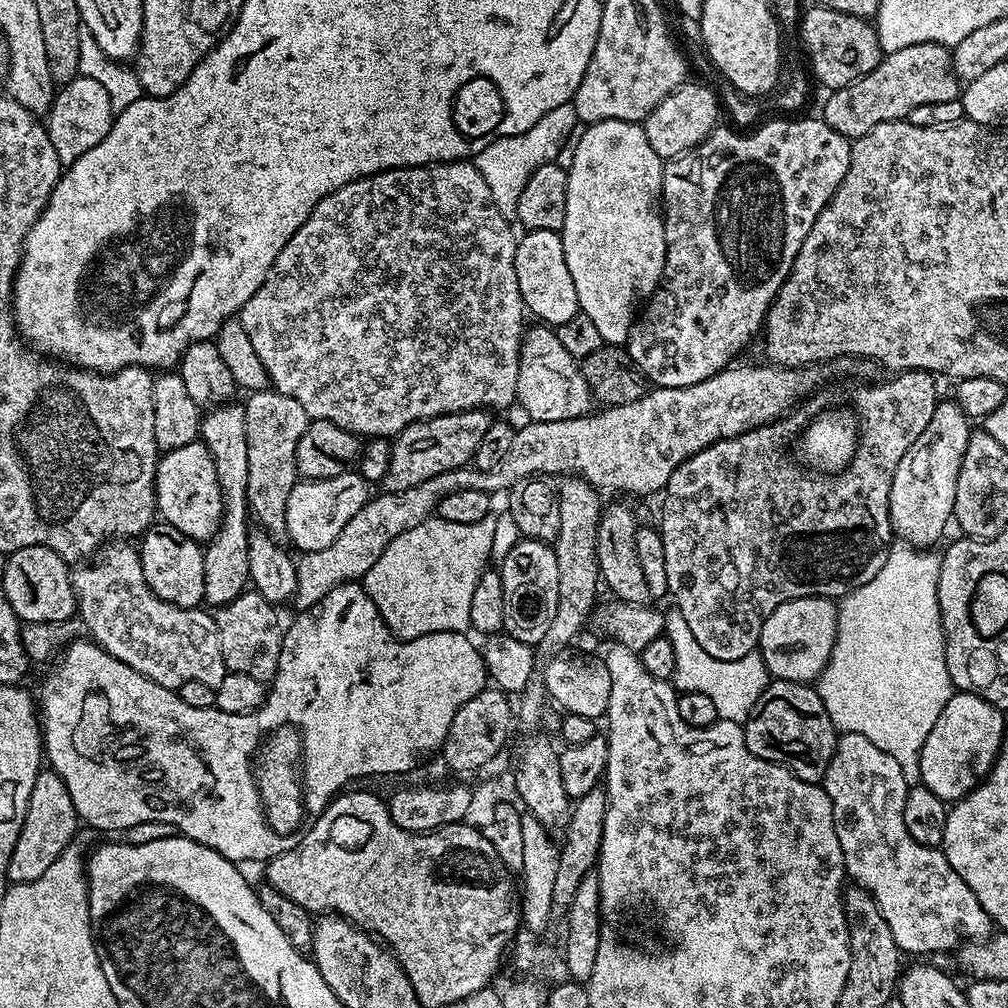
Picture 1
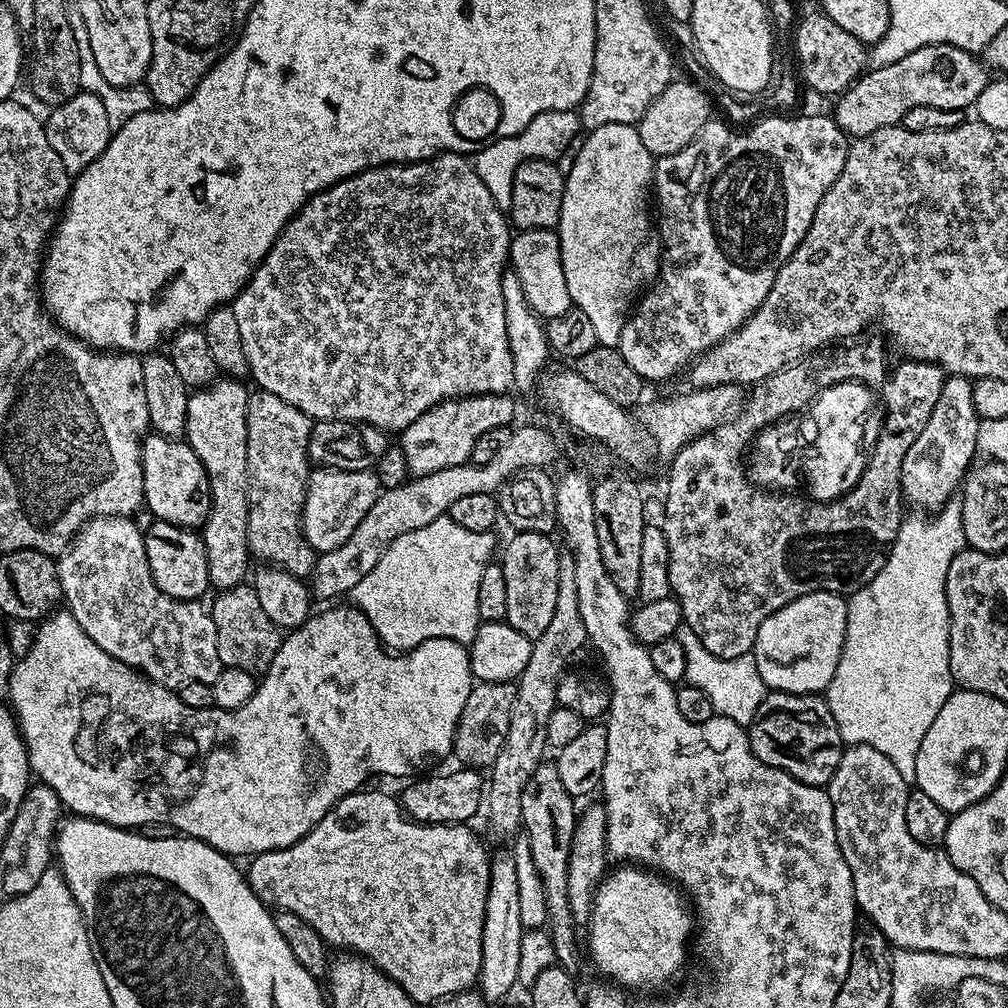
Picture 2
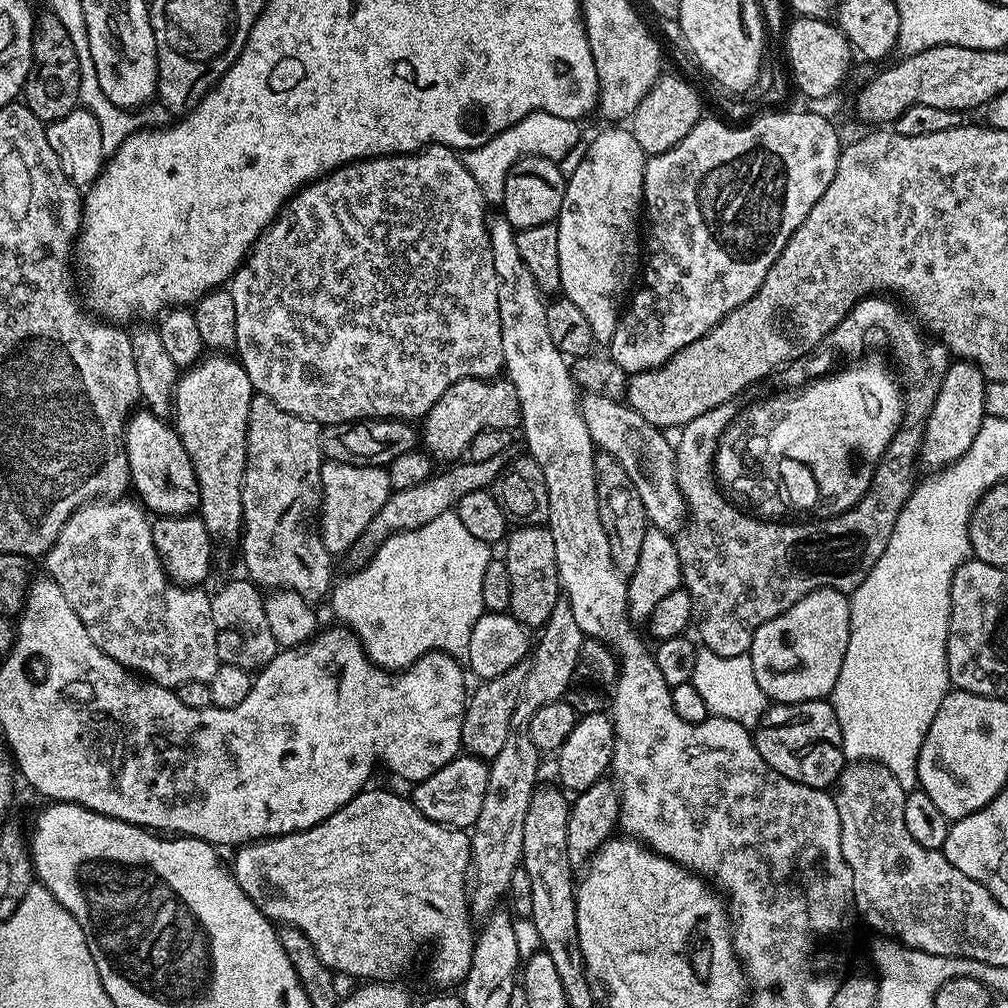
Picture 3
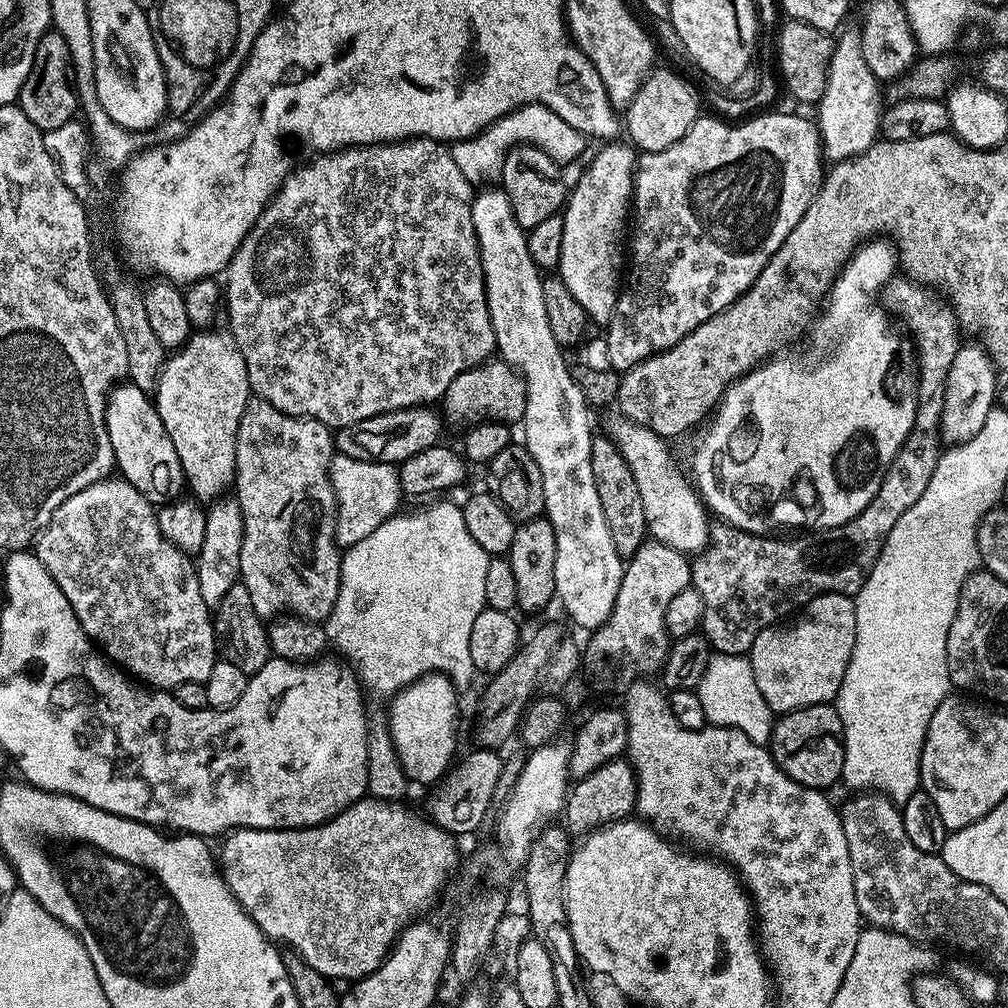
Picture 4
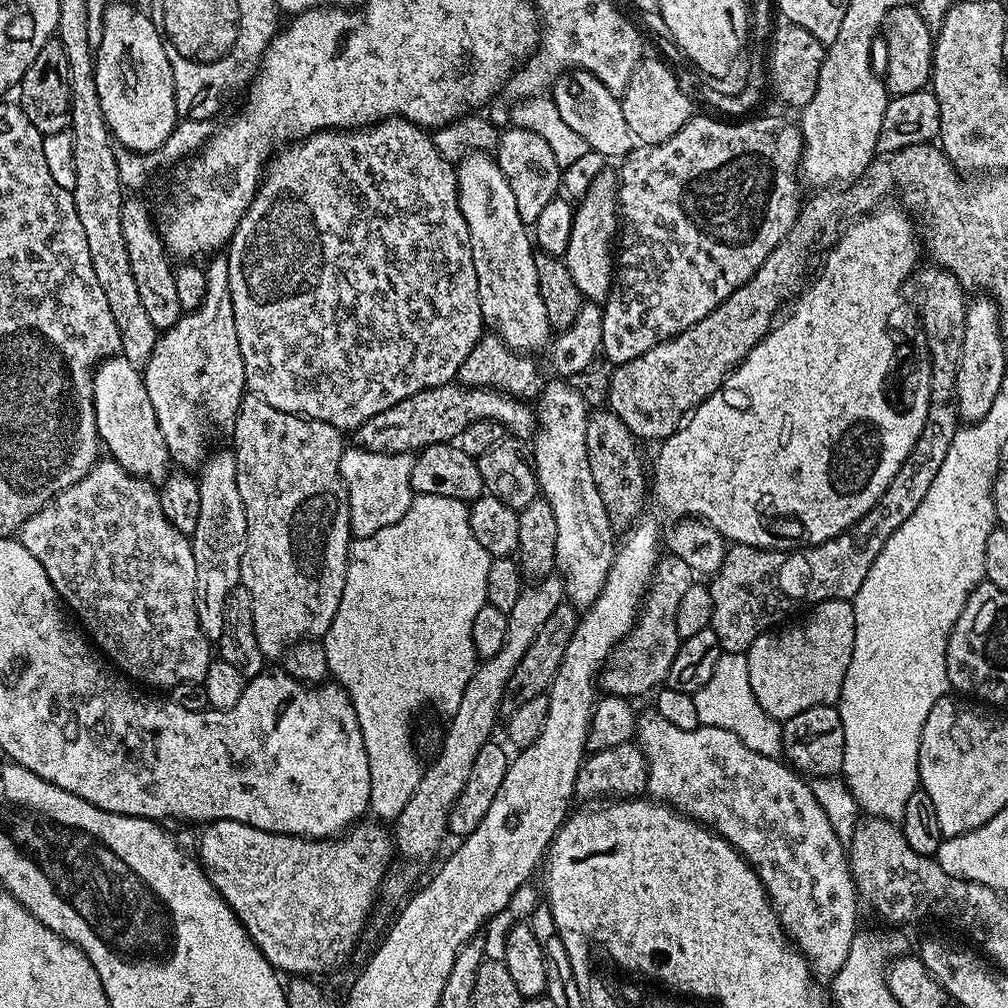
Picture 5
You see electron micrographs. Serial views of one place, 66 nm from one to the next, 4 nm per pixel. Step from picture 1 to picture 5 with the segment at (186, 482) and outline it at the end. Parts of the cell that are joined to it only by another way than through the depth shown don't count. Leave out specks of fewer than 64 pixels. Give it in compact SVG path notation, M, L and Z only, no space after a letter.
M122 355L101 360L92 373L92 391L96 429L107 455L139 480L164 481L170 471L168 451L162 430L158 430L158 418L154 418L154 406L150 406L150 394L146 394L141 371Z

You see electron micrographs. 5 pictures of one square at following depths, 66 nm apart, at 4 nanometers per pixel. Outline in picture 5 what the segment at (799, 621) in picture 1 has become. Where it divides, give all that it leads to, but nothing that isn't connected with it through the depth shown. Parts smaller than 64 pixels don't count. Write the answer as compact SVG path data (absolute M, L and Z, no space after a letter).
M823 600L820 604L811 605L806 615L808 617L797 624L789 623L763 632L746 653L750 666L750 690L754 690L754 698L758 698L758 706L762 706L765 717L772 719L773 716L777 722L794 718L794 714L802 714L802 710L810 710L819 704L835 705L854 654L856 623L852 600Z

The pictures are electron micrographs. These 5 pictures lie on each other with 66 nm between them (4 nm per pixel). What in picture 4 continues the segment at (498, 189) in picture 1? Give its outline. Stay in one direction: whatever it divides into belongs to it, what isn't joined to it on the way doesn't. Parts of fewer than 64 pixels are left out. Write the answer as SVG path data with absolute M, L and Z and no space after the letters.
M523 104L510 114L495 120L490 126L486 126L486 130L482 130L476 136L455 141L451 145L450 151L454 163L458 165L458 170L462 170L462 174L466 174L468 180L492 182L499 177L508 151L511 148L517 148L519 144L534 146L545 152L553 162L563 166L579 160L585 155L583 152L586 137L578 130L574 130L574 126L570 126L565 119L558 118L558 114L554 114L554 110L541 104Z

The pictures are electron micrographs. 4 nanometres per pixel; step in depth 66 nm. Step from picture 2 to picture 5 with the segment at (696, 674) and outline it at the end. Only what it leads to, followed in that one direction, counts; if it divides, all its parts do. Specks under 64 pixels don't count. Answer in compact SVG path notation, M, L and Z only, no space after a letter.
M721 651L718 666L714 666L714 674L710 674L710 682L702 686L702 690L692 693L694 706L698 709L698 722L706 728L730 730L730 734L738 734L746 746L755 752L764 752L764 723L766 717L762 706L758 706L758 698L754 698L754 690L750 690L750 666L747 655L743 652Z

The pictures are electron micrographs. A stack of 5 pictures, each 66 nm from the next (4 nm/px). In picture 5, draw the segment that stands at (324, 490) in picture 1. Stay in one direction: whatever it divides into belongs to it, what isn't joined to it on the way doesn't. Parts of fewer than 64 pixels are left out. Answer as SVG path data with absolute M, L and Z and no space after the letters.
M355 446L345 447L340 463L340 473L348 491L353 537L378 534L378 530L386 526L394 526L394 522L398 522L408 513L414 495L410 486L413 461L413 457L407 452L386 454Z

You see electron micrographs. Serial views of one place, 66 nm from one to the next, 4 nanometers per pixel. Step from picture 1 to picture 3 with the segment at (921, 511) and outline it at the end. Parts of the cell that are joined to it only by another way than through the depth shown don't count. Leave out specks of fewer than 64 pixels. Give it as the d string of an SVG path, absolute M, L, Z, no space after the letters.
M956 360L949 363L946 370L946 378L942 378L942 390L938 390L938 398L928 415L924 437L920 443L920 455L918 457L921 465L925 464L928 470L939 470L947 468L966 450L970 450L970 442L974 442L974 434L978 434L978 426L982 426L984 421L984 399L986 398L986 381L982 370L978 365L972 364L968 360Z

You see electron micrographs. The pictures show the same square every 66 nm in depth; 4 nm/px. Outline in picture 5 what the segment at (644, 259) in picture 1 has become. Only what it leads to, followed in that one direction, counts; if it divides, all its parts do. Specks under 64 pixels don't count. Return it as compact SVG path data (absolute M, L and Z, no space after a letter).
M606 170L590 182L590 190L579 197L575 205L574 230L570 232L570 246L562 257L565 266L574 278L574 284L585 301L603 305L612 293L614 283L614 241L618 236L618 176Z

